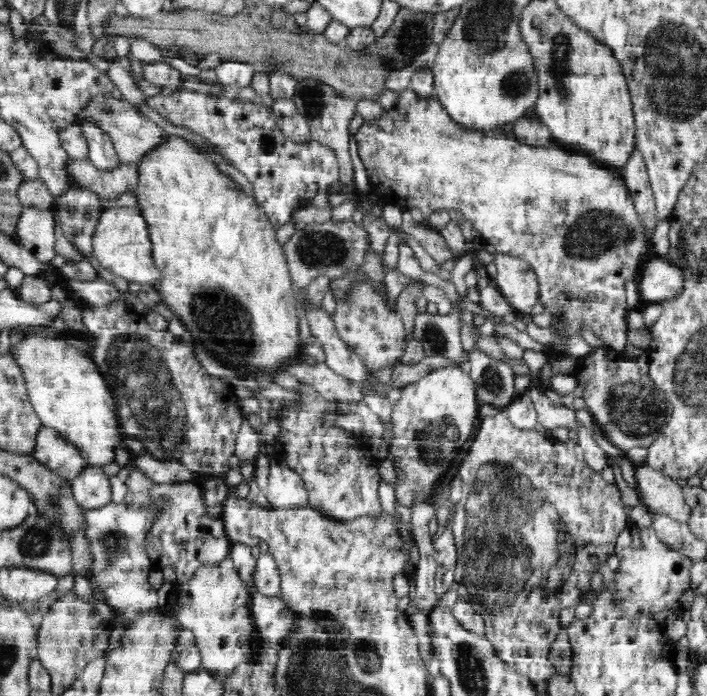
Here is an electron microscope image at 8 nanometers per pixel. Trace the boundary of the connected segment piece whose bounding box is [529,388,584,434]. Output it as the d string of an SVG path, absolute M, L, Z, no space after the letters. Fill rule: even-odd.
M532 388L529 392L530 398L537 412L537 422L541 424L545 429L552 430L561 427L574 429L574 432L584 428L578 421L578 416L572 406L554 406L550 399L538 391L536 388Z

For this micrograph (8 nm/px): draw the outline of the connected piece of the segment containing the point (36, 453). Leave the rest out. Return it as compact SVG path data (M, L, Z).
M41 425L34 437L30 456L49 471L56 472L67 486L88 466L78 447L64 439L60 431Z

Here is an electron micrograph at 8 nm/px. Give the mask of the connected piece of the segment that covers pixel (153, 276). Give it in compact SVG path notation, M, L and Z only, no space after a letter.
M113 205L104 208L95 230L92 255L106 270L126 278L129 282L152 285L160 280L161 272L153 259L149 224L139 207Z

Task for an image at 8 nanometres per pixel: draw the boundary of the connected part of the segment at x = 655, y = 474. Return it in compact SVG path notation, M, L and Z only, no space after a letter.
M647 463L634 465L634 478L638 486L639 501L651 514L664 514L687 523L691 508L684 500L683 488L676 481Z

